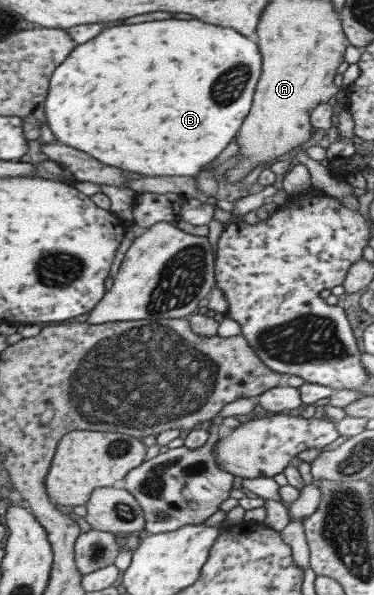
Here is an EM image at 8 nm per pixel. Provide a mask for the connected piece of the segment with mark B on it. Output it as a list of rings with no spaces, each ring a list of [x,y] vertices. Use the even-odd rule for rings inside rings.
[[[194,18],[163,19],[149,22],[117,25],[106,28],[93,39],[75,46],[51,73],[44,101],[44,115],[48,129],[54,135],[58,144],[77,149],[104,165],[120,167],[128,173],[140,173],[144,177],[192,177],[213,159],[222,153],[222,149],[230,143],[230,139],[238,133],[239,127],[246,118],[251,107],[253,91],[261,70],[261,55],[256,46],[246,36],[229,27],[220,27],[211,23],[204,23]]]

